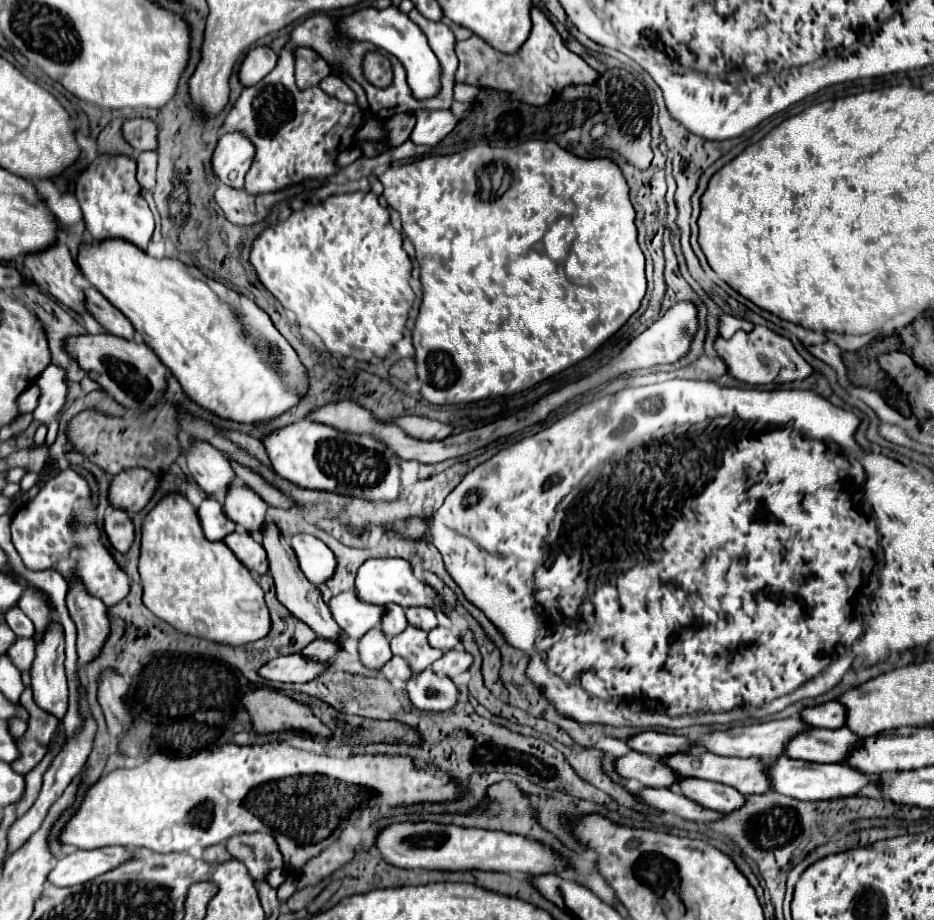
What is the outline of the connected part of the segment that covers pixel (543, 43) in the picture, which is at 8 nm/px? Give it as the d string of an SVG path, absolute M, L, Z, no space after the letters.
M532 8L532 24L534 26L532 26L530 38L524 42L524 46L520 48L516 56L496 52L478 36L470 36L468 40L458 42L456 54L458 54L460 66L456 70L456 82L482 86L482 88L496 88L496 90L500 88L504 92L514 94L518 100L526 104L544 106L546 102L552 100L552 96L560 94L566 86L594 84L598 80L598 72L564 46L552 22L538 8Z

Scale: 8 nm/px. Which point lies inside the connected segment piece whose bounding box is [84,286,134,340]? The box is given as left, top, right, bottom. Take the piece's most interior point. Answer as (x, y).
(112, 320)

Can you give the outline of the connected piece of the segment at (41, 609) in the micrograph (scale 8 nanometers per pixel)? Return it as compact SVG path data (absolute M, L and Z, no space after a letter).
M26 588L18 600L18 608L34 622L36 626L36 634L34 640L40 638L42 630L48 626L48 622L52 620L52 610L50 606L36 594L34 588Z

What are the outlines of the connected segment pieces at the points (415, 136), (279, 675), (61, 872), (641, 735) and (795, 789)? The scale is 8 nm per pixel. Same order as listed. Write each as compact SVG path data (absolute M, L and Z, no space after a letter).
M416 110L416 126L410 134L414 144L434 146L448 136L458 124L458 118L450 110Z
M290 654L270 660L266 666L260 668L260 676L276 682L310 682L320 676L328 666L328 660L310 662L308 658L302 658L302 654Z
M106 846L96 850L76 850L56 862L48 874L48 882L54 886L76 886L116 868L130 858L130 848Z
M644 730L638 732L634 736L630 736L626 740L626 744L642 754L648 756L668 756L668 754L676 754L676 752L688 752L694 750L692 742L684 736L674 736L674 734L662 734L662 732L654 732L654 730Z
M788 756L770 760L770 780L774 782L772 786L774 792L792 796L798 800L830 800L830 798L842 798L842 796L856 796L860 788L870 784L870 780L862 772L846 764L818 764L818 762L794 760Z

